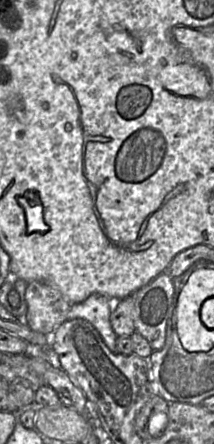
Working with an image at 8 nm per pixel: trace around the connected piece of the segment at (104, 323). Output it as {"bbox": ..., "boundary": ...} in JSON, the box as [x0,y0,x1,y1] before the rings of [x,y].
{"bbox":[67,293,119,353],"boundary":[[[94,293],[86,300],[71,305],[67,319],[84,319],[90,322],[100,333],[107,347],[113,353],[119,353],[117,348],[117,335],[112,329],[110,315],[114,301],[108,297]]]}

